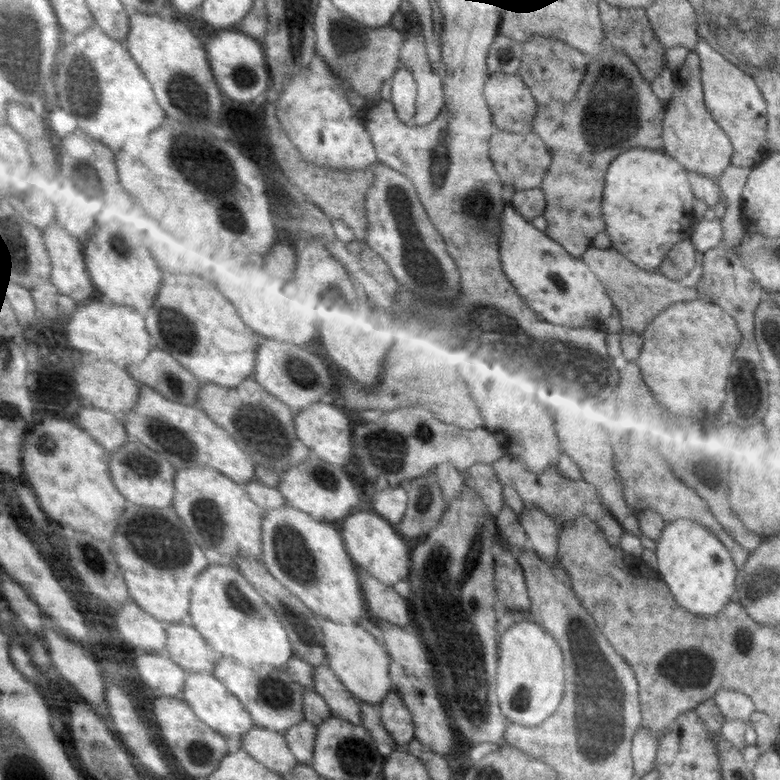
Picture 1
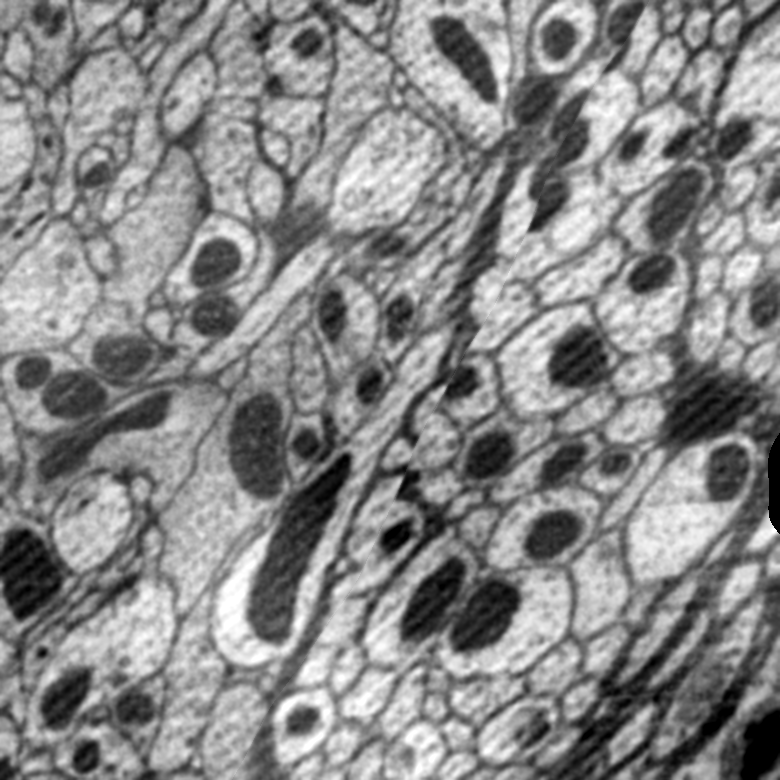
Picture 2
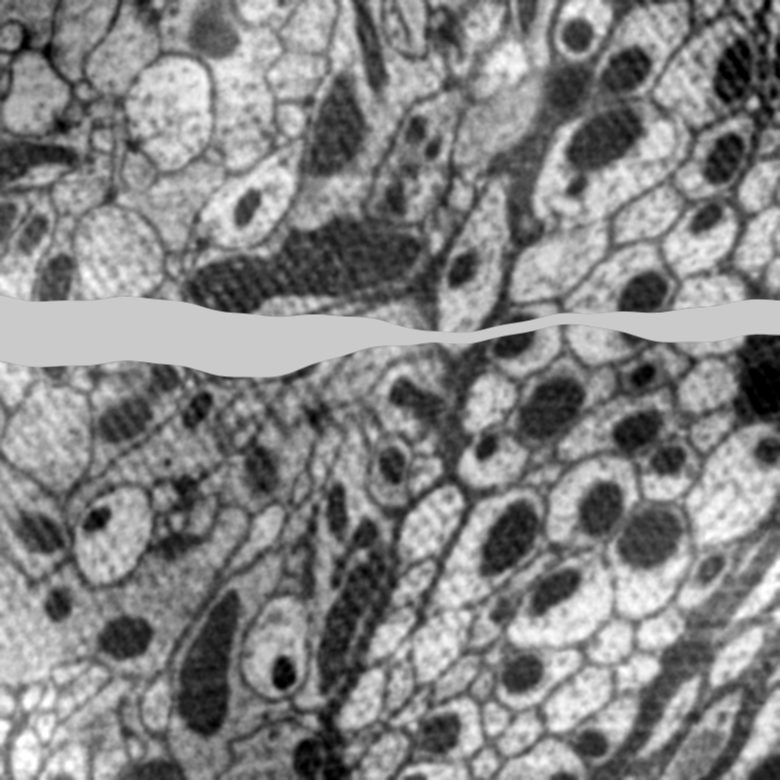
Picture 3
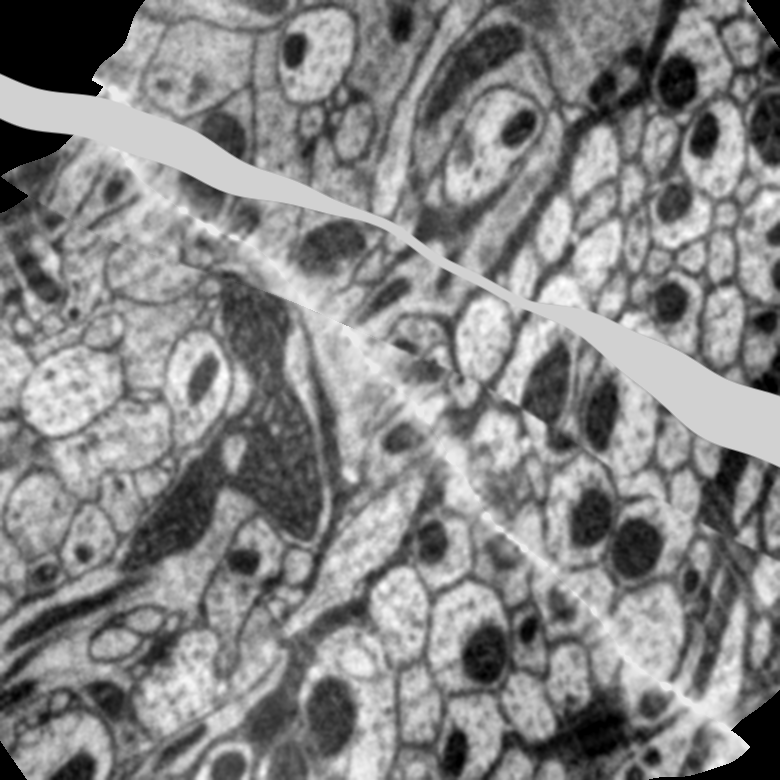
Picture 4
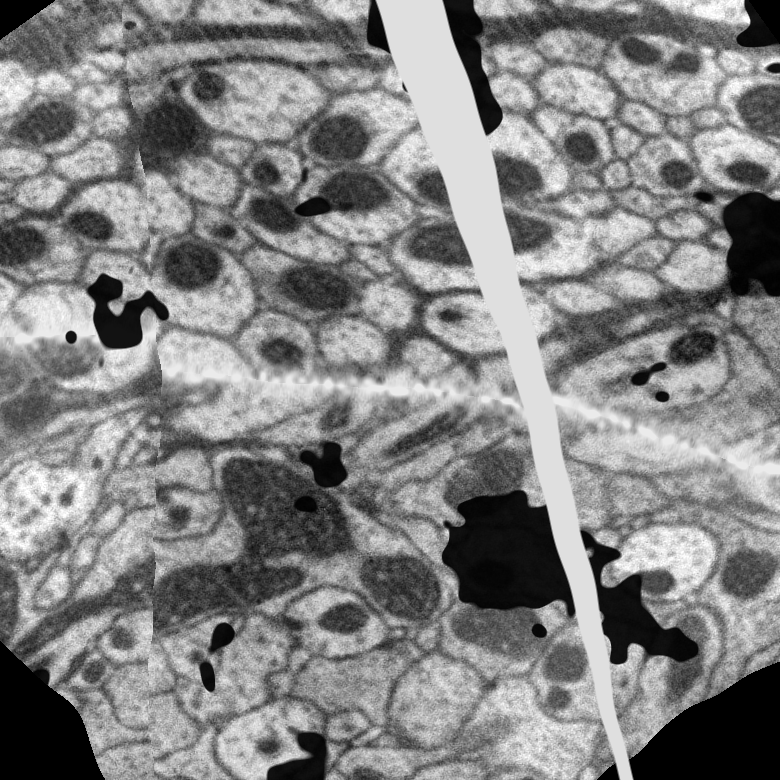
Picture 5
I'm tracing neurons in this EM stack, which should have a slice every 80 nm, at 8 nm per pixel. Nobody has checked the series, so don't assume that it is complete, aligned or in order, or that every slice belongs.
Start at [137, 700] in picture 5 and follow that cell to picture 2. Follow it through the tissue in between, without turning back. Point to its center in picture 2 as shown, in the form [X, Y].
[237, 47]

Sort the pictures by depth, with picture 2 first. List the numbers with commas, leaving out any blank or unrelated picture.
2, 5, 4, 3, 1

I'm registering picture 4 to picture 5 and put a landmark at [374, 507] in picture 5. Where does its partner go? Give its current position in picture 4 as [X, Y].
[316, 377]

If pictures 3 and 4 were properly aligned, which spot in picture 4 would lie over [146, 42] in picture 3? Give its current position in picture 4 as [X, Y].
[4, 407]

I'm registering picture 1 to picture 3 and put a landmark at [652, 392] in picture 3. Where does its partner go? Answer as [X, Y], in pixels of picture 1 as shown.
[172, 409]

